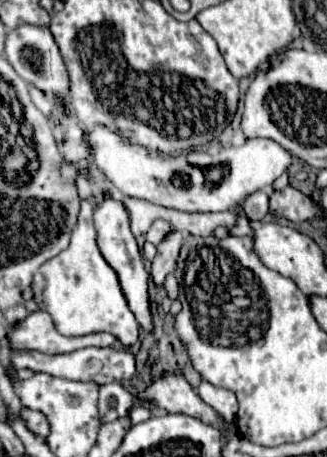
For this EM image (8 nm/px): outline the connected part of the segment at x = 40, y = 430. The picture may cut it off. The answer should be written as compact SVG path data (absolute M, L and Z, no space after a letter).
M23 407L23 409L21 409L21 419L23 419L23 423L27 425L27 429L29 429L31 433L35 433L37 437L45 439L45 437L49 435L49 423L47 423L47 419L45 419L43 413L33 411L33 409L29 409L29 407Z

